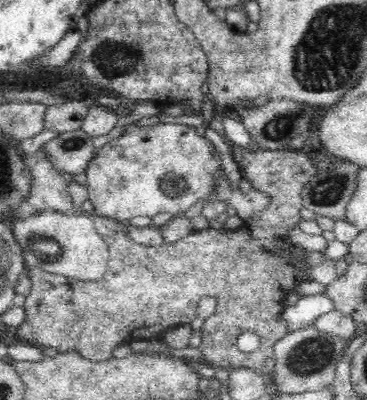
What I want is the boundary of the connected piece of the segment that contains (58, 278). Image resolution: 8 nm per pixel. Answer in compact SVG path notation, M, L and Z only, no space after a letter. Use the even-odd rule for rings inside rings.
M251 140L244 148L243 148L243 161L241 161L240 169L244 177L248 179L251 183L252 187L261 190L261 192L269 194L271 196L271 203L269 203L269 207L265 209L265 211L259 211L253 219L249 219L249 221L244 222L241 226L239 226L235 231L216 231L213 228L202 229L199 231L194 231L189 234L187 237L180 239L179 241L174 241L173 243L159 245L157 247L151 247L148 245L139 244L133 241L133 238L129 236L129 232L127 232L127 225L125 223L119 223L118 220L114 220L111 218L106 218L99 215L94 215L94 224L96 225L97 231L101 234L101 237L105 240L107 247L109 248L109 262L108 269L105 273L105 276L100 277L96 281L80 281L73 280L68 277L64 277L61 275L48 273L43 269L40 269L38 266L28 267L27 273L29 275L32 287L31 293L25 297L25 322L23 325L18 327L17 335L22 339L24 343L28 345L33 345L38 348L46 348L53 347L53 349L57 349L60 353L67 353L67 351L76 351L80 353L85 359L89 361L99 362L103 360L108 360L113 358L113 351L115 351L115 347L117 345L121 345L121 343L131 343L131 341L138 340L149 340L154 339L157 340L157 337L166 333L167 329L171 327L177 327L183 324L191 324L192 321L197 317L197 309L199 309L199 302L202 298L207 296L215 297L217 300L217 307L215 308L213 314L210 317L205 319L205 325L201 331L202 333L202 343L201 343L201 352L203 352L203 357L205 361L209 365L213 365L215 368L227 368L227 369L235 369L235 368L249 368L253 369L256 372L260 372L264 374L268 380L272 377L272 371L275 367L275 356L274 356L274 345L276 341L279 341L281 337L285 337L289 330L287 330L287 324L285 324L285 320L283 320L284 303L285 299L288 295L294 291L297 285L301 285L303 282L317 282L323 286L332 285L337 279L337 273L335 264L337 261L335 259L327 259L320 263L317 266L310 266L307 264L307 259L303 257L299 257L296 254L291 253L288 248L291 245L287 245L281 239L281 237L285 234L288 235L289 231L294 227L298 227L298 223L303 220L299 211L303 209L304 205L302 204L301 192L303 191L304 185L318 172L318 167L314 165L314 160L309 158L306 153L304 153L303 149L293 150L293 149L278 149L278 150L266 150L259 147L257 142ZM245 332L254 332L260 338L259 347L253 352L245 353L237 347L238 337Z

